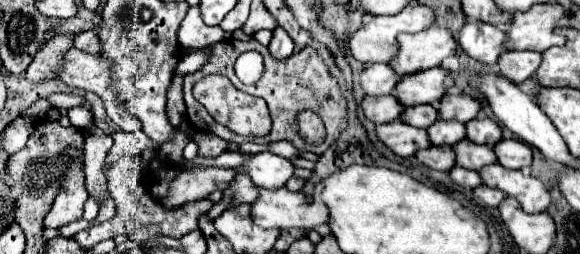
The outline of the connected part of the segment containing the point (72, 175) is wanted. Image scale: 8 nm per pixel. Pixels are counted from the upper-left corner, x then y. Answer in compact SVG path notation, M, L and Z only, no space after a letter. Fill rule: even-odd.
M70 168L66 172L66 180L60 194L56 196L48 216L44 218L44 230L60 228L74 220L80 220L86 198L88 198L88 192L84 186L84 172L80 168Z

